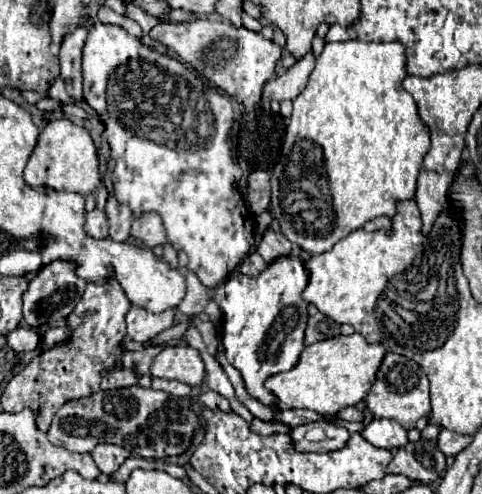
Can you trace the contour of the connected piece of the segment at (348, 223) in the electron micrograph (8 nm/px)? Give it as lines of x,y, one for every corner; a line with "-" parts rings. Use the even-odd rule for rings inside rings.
400,41
326,43
322,55
316,59
316,67
308,79
306,89
294,99
294,111
292,111
292,117
290,117
290,123
286,129
282,159
274,167
274,175
272,175
272,211
274,211
274,217
280,221
282,233
292,243
296,243
300,249
304,249
308,253
326,253
334,247
334,243
338,243
340,239
344,239
352,231
360,229
366,221
380,217
380,215
392,217
396,213
396,199
412,199
414,197
416,179
418,179
422,161
430,149
430,131
422,123
412,95
400,87
402,81
406,79
406,75
408,75
406,73
406,51
404,51
404,45

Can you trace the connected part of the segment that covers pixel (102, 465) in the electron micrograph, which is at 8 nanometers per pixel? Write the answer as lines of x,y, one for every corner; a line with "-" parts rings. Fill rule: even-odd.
100,443
94,447
92,451
92,459
98,465
98,469
106,475
112,475
114,471
118,471
118,467
130,457
130,451
118,445
110,445
110,443

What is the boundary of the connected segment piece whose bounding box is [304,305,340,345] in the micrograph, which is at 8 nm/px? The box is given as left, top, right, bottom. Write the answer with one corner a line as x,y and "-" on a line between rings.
310,305
308,313
310,313
310,317
308,317
308,327
306,327
306,337
304,337
306,345
340,335
340,325
336,321
328,319
326,315
322,315
314,305

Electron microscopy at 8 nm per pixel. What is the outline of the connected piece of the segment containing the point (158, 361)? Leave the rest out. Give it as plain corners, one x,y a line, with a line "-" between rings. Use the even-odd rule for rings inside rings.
166,347
150,365
150,375
162,379
176,379
190,387
196,387
204,379
204,361
198,349
186,347

